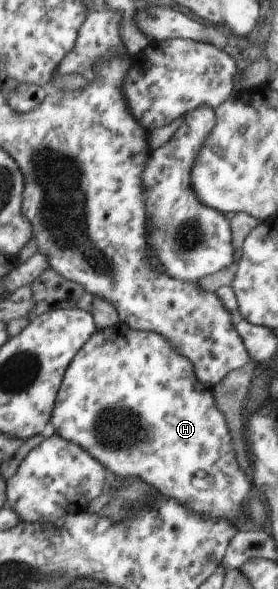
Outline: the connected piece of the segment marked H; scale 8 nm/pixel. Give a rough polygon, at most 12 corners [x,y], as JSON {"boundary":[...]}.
{"boundary":[[117,322],[64,370],[57,436],[234,524],[250,485],[211,390]]}

